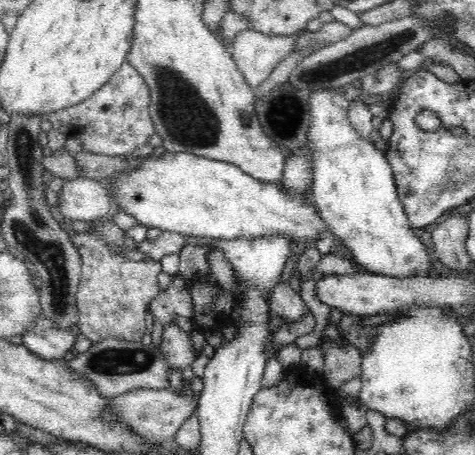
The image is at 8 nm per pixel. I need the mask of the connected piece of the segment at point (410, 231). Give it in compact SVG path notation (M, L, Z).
M320 90L309 94L311 121L306 139L307 146L312 151L313 181L310 199L322 219L328 223L332 234L352 251L356 265L363 272L396 278L432 277L432 273L428 276L428 268L434 268L436 262L433 251L422 244L418 231L410 224L404 205L398 198L394 173L386 159L385 151L381 152L373 142L358 135L358 131L350 123L348 106L351 103L342 90Z

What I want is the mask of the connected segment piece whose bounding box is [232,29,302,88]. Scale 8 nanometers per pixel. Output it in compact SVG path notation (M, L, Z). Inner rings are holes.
M251 29L239 32L233 40L232 55L244 80L252 88L262 84L276 65L295 49L301 32L273 38Z

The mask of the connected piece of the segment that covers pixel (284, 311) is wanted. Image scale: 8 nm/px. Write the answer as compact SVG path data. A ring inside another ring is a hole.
M282 279L271 288L267 296L267 303L270 310L282 315L282 318L294 322L301 320L304 310L307 308L302 297Z

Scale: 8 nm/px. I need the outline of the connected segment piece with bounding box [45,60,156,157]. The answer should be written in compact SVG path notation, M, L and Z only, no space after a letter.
M127 61L113 74L112 78L100 86L84 102L46 114L54 130L66 138L76 138L82 145L83 152L96 155L119 157L130 154L141 146L148 145L150 136L156 133L149 113L151 94L142 75Z

